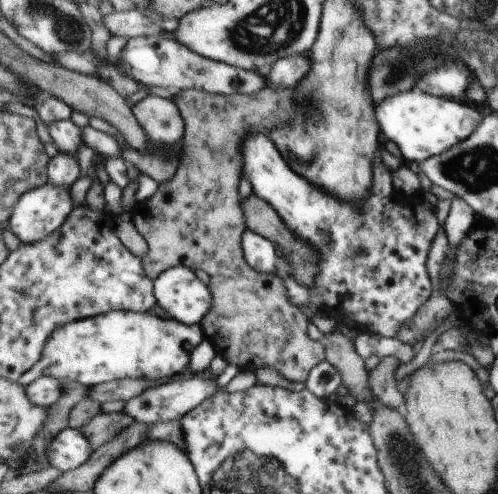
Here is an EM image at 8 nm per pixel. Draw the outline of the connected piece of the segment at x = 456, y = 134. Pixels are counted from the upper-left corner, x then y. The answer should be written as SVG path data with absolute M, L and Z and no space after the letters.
M416 86L407 92L385 98L375 108L377 124L381 124L381 134L387 141L397 145L403 162L411 166L463 143L482 122L481 114L475 108L457 100L447 100L424 93Z

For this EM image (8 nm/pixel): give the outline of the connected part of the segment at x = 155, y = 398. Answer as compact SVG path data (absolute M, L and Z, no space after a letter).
M195 375L189 380L173 380L169 384L157 384L149 387L141 396L126 403L124 410L135 421L147 424L181 422L188 412L194 411L200 407L202 402L211 398L218 390L214 376Z

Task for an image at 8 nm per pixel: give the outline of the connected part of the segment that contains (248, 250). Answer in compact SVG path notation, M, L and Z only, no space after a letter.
M247 229L243 236L245 256L261 272L277 272L281 262L281 252L276 244L257 231Z

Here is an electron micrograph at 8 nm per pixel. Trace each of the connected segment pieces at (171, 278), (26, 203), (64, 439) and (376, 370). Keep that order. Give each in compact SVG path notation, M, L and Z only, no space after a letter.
M190 266L169 267L155 280L158 304L171 317L188 325L200 324L212 310L214 296L210 286Z
M53 183L29 191L15 206L15 211L9 220L10 230L25 244L33 244L45 240L52 235L69 218L74 209L71 188Z
M70 426L51 441L46 458L53 467L66 473L84 465L93 452L92 444L81 430Z
M389 355L388 357L376 360L376 364L368 372L366 380L371 396L382 405L395 409L398 413L403 412L404 398L402 390L393 377L399 361Z

